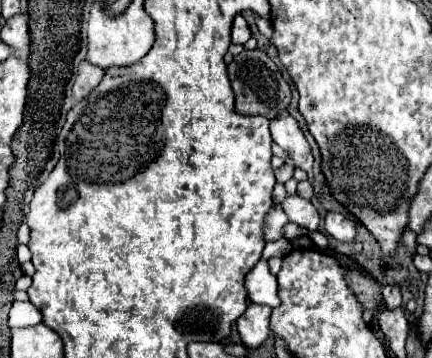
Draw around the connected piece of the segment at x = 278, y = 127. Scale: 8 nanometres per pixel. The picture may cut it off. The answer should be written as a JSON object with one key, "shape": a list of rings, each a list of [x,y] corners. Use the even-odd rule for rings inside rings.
{"shape":[[[281,113],[279,117],[275,117],[275,121],[271,121],[271,137],[289,155],[295,167],[301,167],[311,173],[313,155],[309,143],[303,131],[299,129],[299,123],[289,113]]]}

